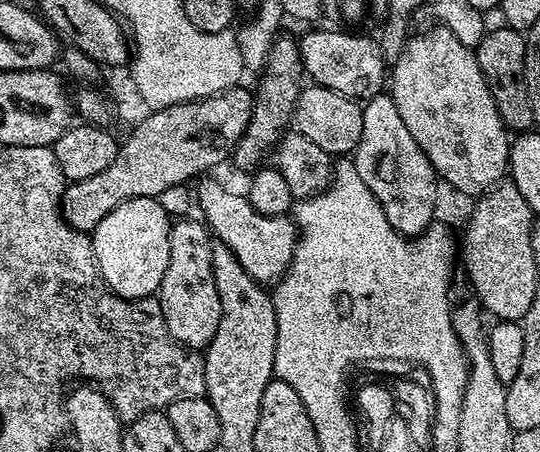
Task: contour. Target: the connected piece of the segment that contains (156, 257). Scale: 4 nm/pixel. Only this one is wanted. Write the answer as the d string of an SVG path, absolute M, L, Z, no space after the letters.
M156 197L127 199L107 215L92 231L93 250L102 279L111 292L127 300L152 297L160 290L167 258L171 255L171 219Z

